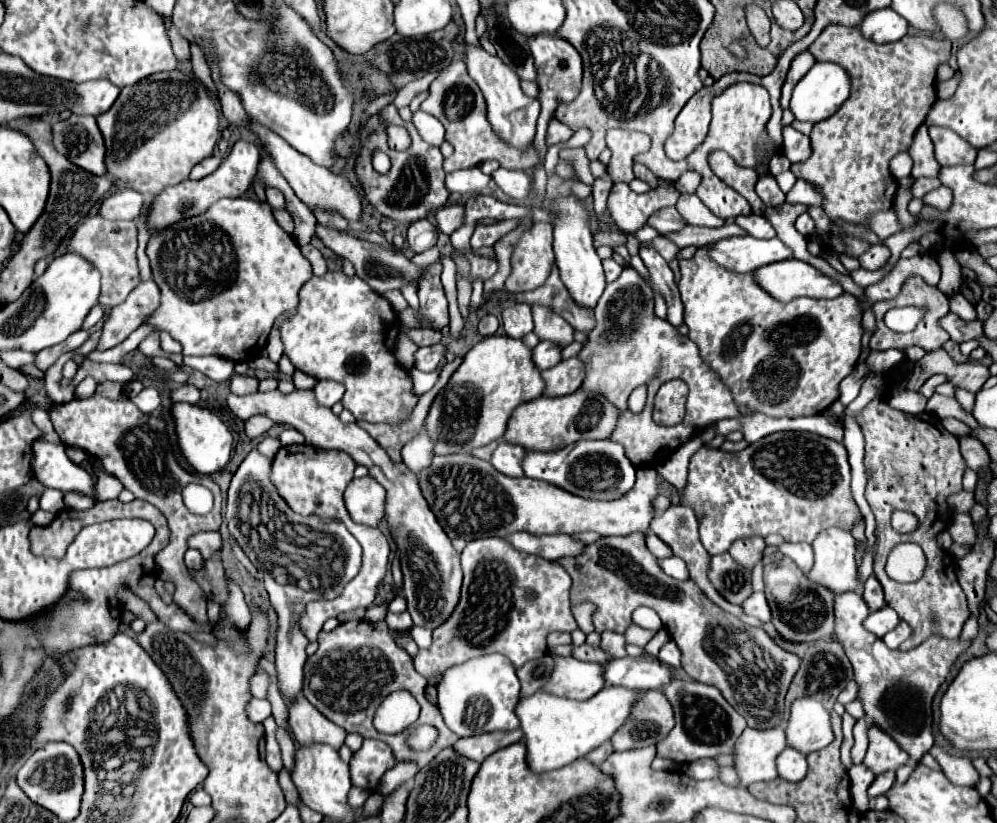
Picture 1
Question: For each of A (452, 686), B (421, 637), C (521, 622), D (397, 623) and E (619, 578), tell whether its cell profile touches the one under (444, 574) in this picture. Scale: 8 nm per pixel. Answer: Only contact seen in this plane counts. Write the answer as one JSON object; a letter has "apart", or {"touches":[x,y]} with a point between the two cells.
{"A":"apart","B":{"touches":[424,626]},"C":{"touches":[459,596]},"D":{"touches":[411,617]},"E":"apart"}

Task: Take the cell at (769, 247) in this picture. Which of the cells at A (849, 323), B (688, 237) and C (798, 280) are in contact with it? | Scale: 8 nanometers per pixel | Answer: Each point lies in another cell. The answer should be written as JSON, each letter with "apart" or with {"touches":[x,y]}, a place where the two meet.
{"A":{"touches":[723,266]},"B":{"touches":[727,237]},"C":{"touches":[772,263]}}

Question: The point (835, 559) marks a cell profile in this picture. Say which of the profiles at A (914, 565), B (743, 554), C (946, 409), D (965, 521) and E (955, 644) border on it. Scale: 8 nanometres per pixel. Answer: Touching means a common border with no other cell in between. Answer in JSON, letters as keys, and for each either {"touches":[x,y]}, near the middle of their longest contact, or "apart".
{"A":"apart","B":"apart","C":"apart","D":"apart","E":{"touches":[847,591]}}

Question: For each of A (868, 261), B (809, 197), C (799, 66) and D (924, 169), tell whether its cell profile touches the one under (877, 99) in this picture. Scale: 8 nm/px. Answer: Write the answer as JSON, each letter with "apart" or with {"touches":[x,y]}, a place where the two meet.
{"A":{"touches":[863,252]},"B":{"touches":[814,186]},"C":{"touches":[812,54]},"D":{"touches":[913,136]}}

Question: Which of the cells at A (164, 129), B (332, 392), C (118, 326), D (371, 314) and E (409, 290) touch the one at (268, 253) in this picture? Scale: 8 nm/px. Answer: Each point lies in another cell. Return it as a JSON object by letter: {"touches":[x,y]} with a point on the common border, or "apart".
{"A":"apart","B":"apart","C":{"touches":[159,302]},"D":{"touches":[300,289]},"E":"apart"}

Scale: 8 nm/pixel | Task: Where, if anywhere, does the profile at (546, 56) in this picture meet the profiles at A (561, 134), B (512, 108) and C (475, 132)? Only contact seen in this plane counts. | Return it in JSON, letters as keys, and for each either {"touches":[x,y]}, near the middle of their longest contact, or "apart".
{"A":{"touches":[546,132]},"B":{"touches":[537,119]},"C":{"touches":[537,155]}}

